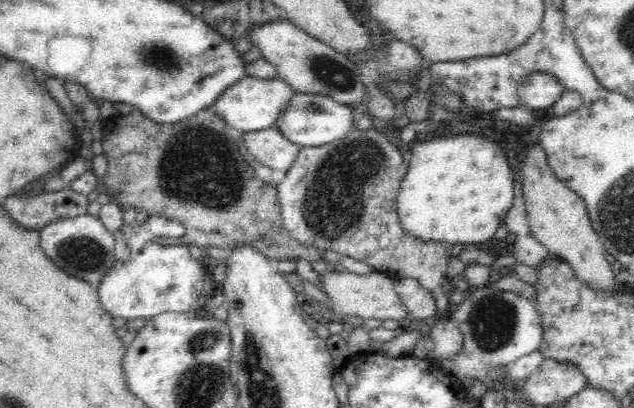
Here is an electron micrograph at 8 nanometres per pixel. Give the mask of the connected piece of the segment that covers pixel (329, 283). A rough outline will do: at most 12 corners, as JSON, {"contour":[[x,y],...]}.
{"contour":[[383,273],[319,275],[337,315],[407,322]]}

